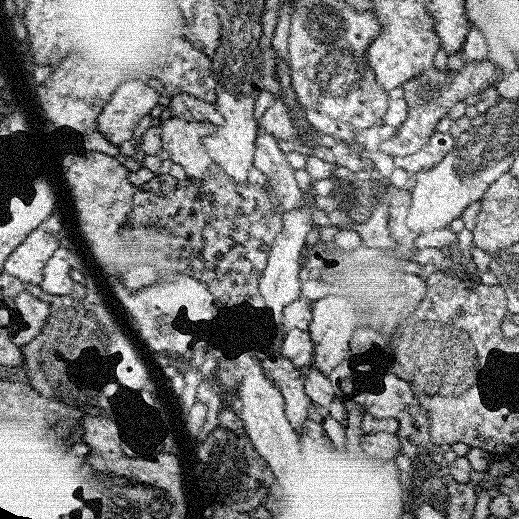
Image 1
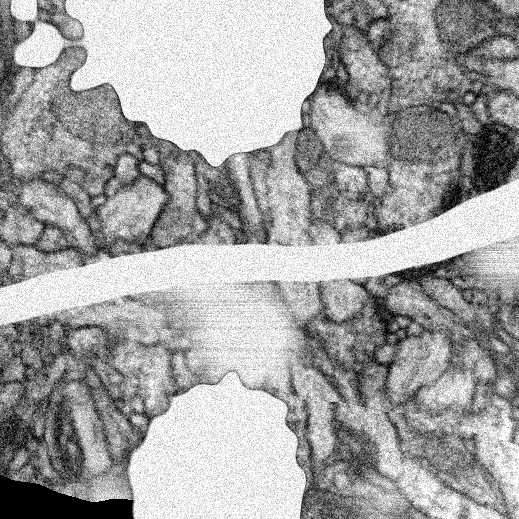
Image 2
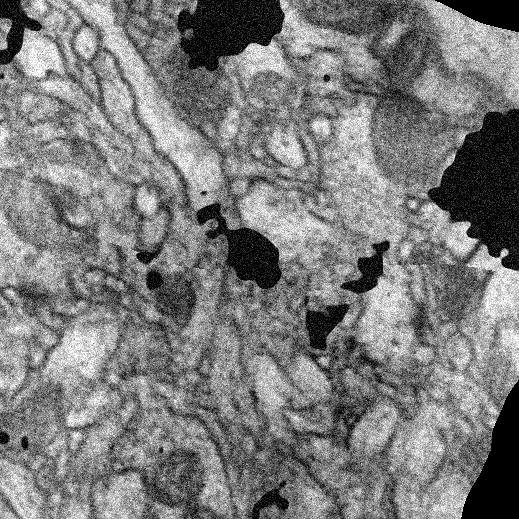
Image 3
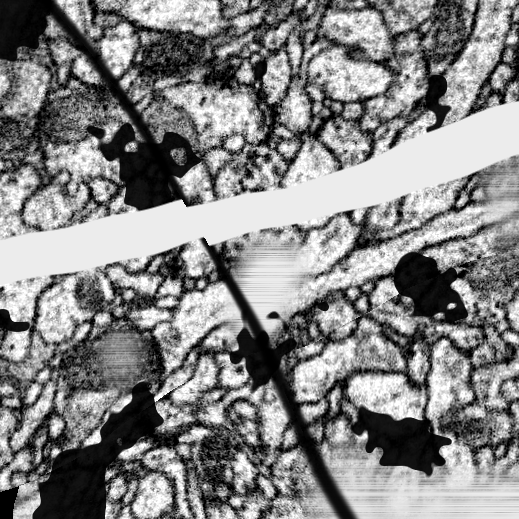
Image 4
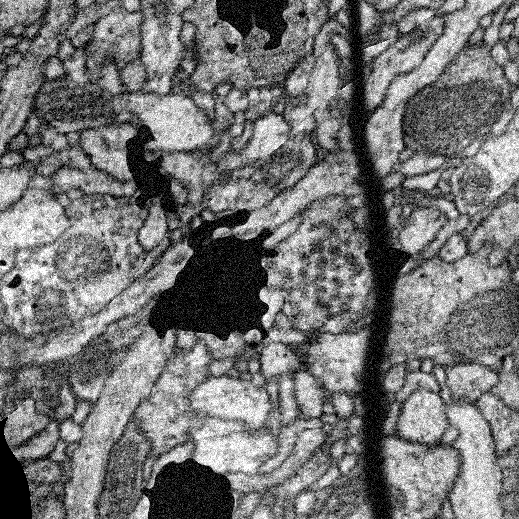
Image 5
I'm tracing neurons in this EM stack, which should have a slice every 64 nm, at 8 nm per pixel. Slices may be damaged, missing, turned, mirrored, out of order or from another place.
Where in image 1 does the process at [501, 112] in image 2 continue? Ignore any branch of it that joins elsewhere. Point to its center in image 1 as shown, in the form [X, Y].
[25, 262]

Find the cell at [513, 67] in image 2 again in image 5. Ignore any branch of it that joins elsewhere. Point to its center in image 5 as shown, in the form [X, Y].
[475, 496]

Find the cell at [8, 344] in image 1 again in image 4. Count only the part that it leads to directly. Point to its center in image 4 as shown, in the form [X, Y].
[62, 51]

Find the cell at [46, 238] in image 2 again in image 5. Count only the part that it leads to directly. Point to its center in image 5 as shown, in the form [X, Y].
[133, 75]

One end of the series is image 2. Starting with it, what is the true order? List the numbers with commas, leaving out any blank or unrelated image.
2, 4, 5, 3, 1

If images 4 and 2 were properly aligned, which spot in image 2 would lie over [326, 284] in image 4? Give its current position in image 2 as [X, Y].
[254, 238]

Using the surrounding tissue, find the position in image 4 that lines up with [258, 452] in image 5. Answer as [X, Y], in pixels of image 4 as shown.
[320, 28]

